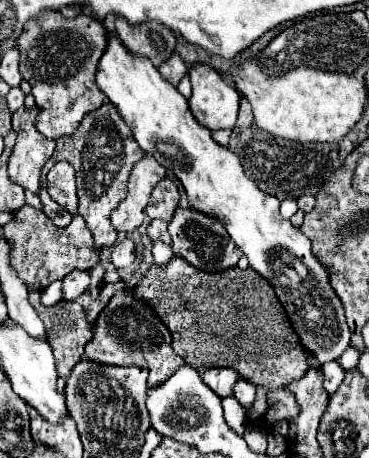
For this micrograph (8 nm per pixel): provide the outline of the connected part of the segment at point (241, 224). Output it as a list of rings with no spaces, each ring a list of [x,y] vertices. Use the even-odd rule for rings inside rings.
[[[115,32],[109,36],[95,80],[131,128],[139,146],[181,180],[191,208],[217,218],[229,232],[231,240],[249,258],[249,266],[273,284],[301,344],[321,364],[337,360],[351,340],[343,316],[343,304],[329,286],[327,270],[311,254],[311,240],[289,220],[281,218],[279,200],[259,190],[257,182],[247,178],[241,158],[229,148],[217,144],[211,130],[193,118],[183,94],[163,80],[159,70],[147,58],[131,56]],[[295,266],[305,266],[305,272],[303,268],[299,268],[299,272]]]

